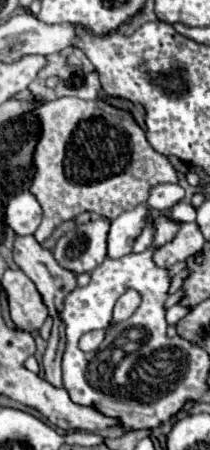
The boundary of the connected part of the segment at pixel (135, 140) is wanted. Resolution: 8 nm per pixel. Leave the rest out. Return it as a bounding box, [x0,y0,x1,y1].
[30,98,176,244]

